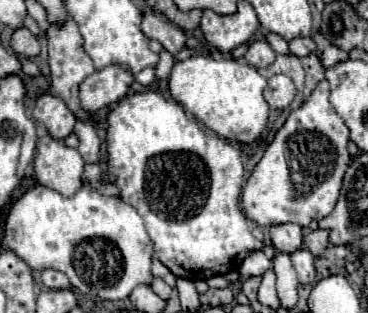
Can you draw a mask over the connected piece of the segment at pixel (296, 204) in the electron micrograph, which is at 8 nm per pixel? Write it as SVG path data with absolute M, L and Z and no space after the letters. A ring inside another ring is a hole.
M322 79L322 83L318 83L318 87L304 101L304 105L290 113L284 127L276 133L274 141L268 145L264 157L254 167L252 175L248 177L242 189L242 209L248 221L258 223L260 227L272 227L282 223L296 223L300 227L308 227L312 219L320 221L334 209L334 203L342 187L342 177L350 163L350 155L346 149L348 127L338 117L328 97L330 97L330 87L328 87L328 81Z

